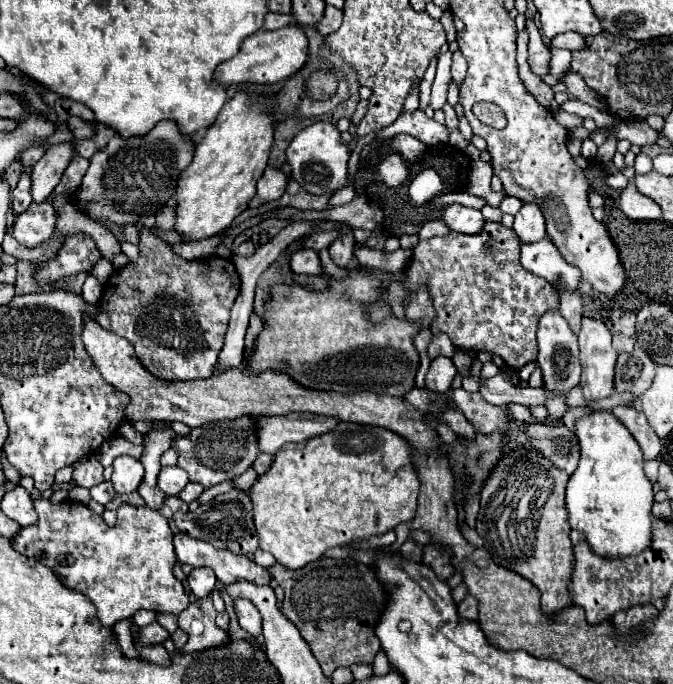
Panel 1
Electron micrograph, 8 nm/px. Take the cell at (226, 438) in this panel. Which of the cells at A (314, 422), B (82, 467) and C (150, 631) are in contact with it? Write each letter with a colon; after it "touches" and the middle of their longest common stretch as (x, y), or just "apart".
A: touches (256, 435)
B: apart
C: apart

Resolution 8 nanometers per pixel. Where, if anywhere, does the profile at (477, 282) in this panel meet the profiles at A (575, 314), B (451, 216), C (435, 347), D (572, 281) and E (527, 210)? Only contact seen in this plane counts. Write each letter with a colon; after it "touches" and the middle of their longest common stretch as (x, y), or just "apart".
A: touches (557, 295)
B: touches (468, 233)
C: touches (448, 336)
D: touches (530, 271)
E: touches (516, 234)

